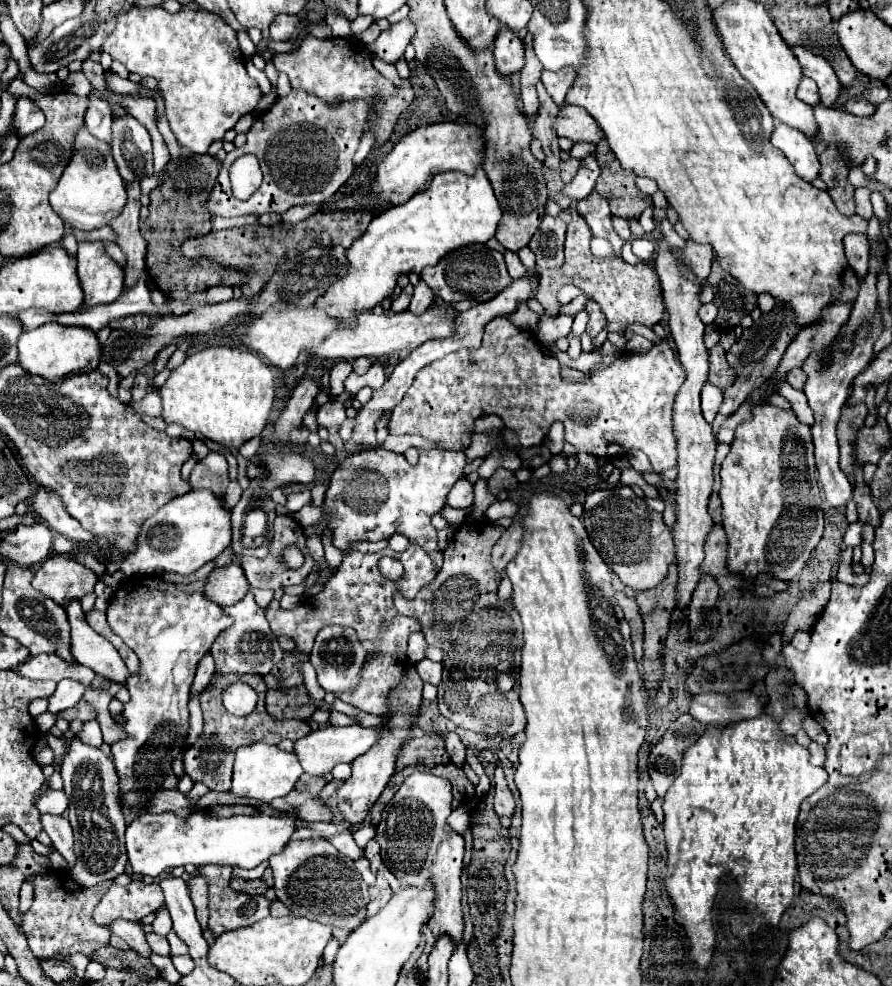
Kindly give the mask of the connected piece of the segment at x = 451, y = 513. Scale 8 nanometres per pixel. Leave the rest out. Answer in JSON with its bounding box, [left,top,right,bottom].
[440,504,466,526]

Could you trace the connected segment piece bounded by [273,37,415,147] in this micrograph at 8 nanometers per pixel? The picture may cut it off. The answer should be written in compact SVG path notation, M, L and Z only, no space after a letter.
M305 37L301 47L295 53L277 53L273 57L273 65L277 67L277 71L283 71L289 75L289 81L295 89L303 89L311 95L317 95L319 99L323 99L327 103L365 99L369 103L367 131L373 129L375 147L381 147L383 143L387 143L391 139L399 115L415 99L409 79L403 79L401 87L395 87L389 79L385 79L373 67L369 49L361 41L355 41L355 37L351 37L351 39L321 39L321 41L315 37Z

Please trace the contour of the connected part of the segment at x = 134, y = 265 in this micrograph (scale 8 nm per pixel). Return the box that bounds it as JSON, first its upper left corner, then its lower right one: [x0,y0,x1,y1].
[109,183,147,289]

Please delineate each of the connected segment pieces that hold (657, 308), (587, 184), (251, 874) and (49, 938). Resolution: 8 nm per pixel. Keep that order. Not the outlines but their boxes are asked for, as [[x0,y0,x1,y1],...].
[[535,207,665,333],[563,155,601,201],[233,861,269,879],[21,869,111,959]]

